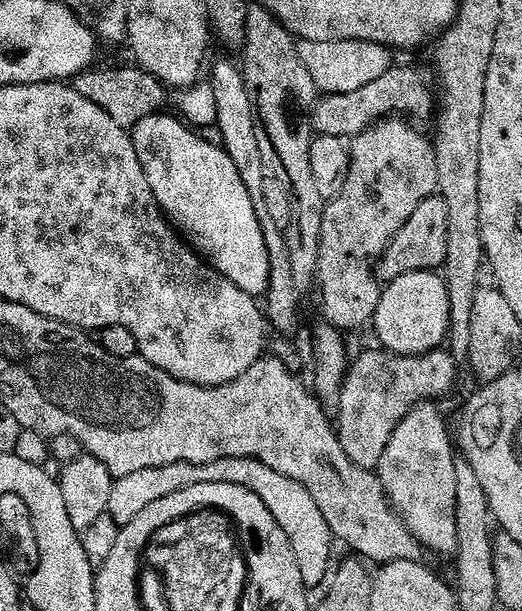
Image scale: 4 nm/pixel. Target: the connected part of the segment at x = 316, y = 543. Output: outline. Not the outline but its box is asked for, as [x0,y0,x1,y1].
[107,458,333,588]

